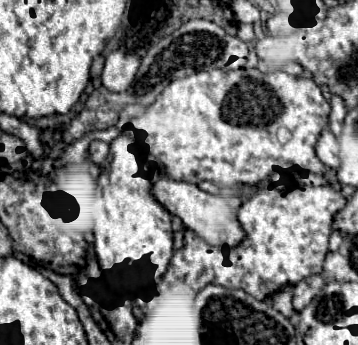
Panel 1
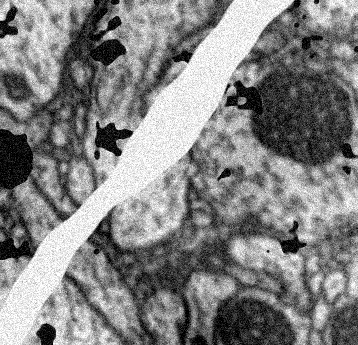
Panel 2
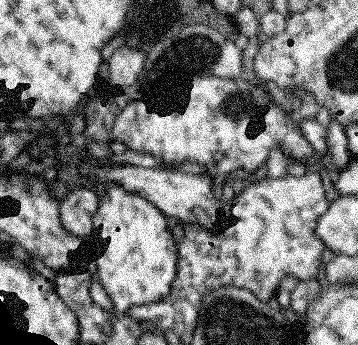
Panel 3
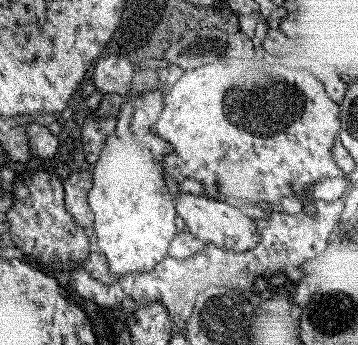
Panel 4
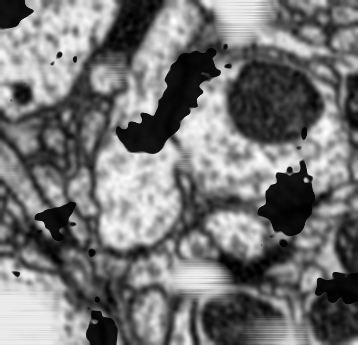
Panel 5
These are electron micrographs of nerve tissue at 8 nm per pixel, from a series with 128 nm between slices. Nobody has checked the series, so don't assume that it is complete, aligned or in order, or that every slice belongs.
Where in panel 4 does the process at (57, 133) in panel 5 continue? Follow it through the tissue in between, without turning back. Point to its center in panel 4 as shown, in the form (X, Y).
(44, 144)

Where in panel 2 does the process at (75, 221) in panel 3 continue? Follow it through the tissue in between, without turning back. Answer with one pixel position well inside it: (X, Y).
(80, 180)

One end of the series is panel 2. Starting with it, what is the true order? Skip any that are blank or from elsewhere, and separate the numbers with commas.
2, 5, 4, 1, 3

